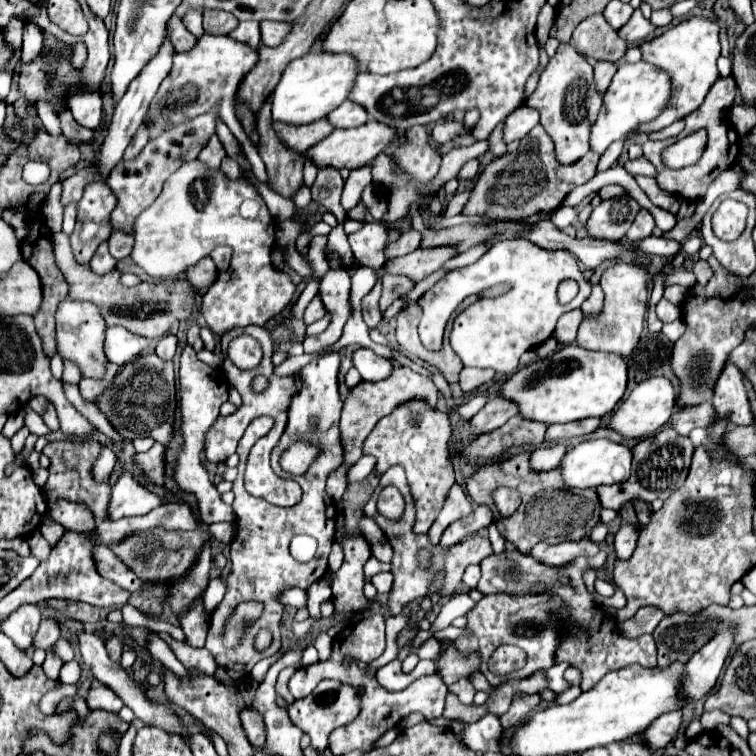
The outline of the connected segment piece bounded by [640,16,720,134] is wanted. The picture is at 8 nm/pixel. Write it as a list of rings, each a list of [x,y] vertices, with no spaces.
[[[694,16],[690,20],[680,22],[678,26],[670,28],[662,36],[656,36],[656,38],[640,44],[640,50],[644,54],[642,60],[664,68],[672,78],[672,102],[658,116],[658,120],[642,126],[640,132],[648,132],[648,134],[658,132],[658,130],[670,126],[674,120],[688,116],[688,112],[694,112],[704,102],[708,90],[720,78],[720,72],[716,68],[716,60],[720,56],[718,32],[720,32],[718,24],[714,24],[706,18],[700,18],[700,16]]]

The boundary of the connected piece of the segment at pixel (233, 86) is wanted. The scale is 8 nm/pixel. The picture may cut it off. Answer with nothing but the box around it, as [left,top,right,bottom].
[146,34,258,144]

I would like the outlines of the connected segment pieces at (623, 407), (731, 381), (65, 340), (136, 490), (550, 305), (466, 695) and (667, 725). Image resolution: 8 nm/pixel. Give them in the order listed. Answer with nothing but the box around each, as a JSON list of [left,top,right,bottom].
[[606,376,678,438],[712,360,754,424],[56,300,108,380],[110,472,164,520],[418,238,592,376],[452,680,476,704],[640,712,682,748]]

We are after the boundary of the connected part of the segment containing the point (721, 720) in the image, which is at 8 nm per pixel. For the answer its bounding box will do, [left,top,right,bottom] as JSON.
[700,710,730,730]

